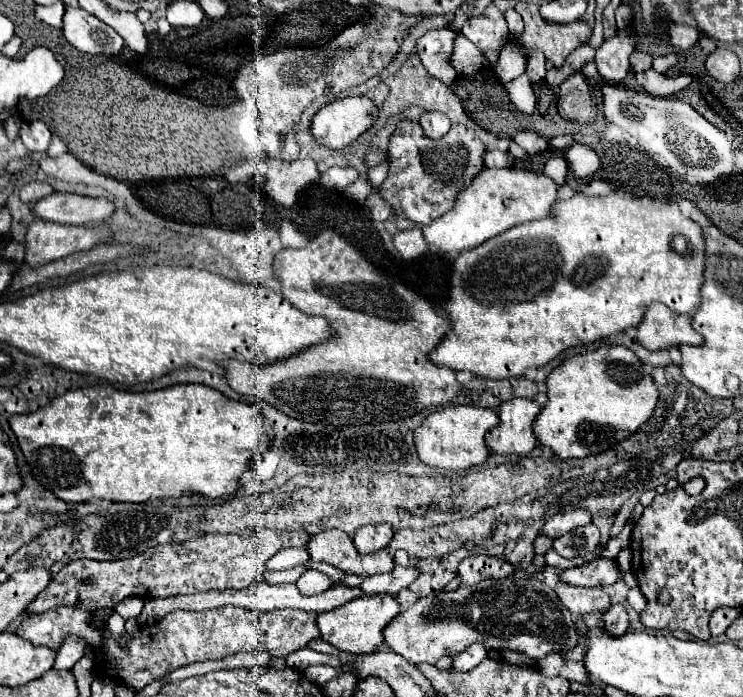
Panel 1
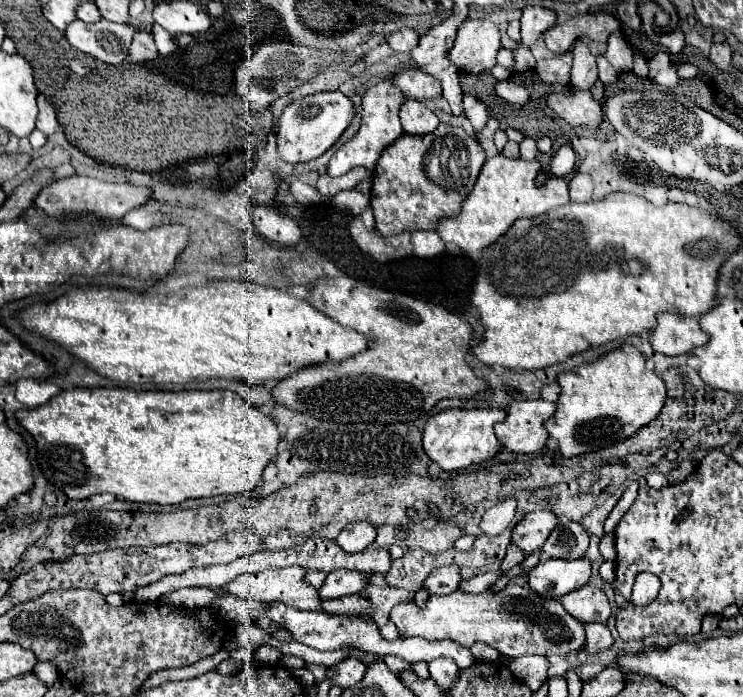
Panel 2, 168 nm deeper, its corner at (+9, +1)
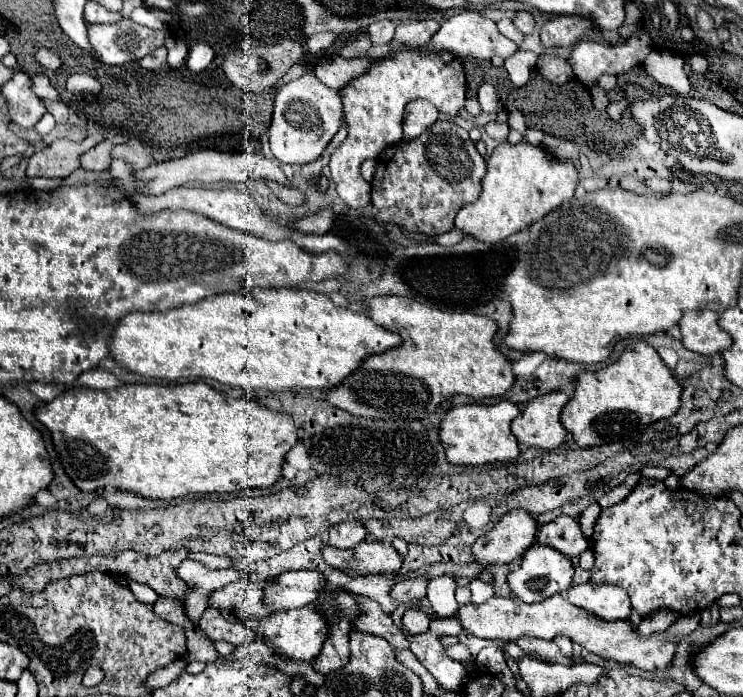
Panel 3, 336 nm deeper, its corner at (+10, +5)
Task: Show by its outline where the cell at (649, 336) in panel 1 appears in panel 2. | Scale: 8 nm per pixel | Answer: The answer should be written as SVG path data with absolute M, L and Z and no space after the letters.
M662 313L652 329L650 343L654 351L664 355L688 355L692 349L706 345L708 339L696 317Z

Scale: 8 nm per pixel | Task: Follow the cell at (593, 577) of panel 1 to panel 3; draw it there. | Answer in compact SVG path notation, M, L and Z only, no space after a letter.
M533 545L521 559L521 567L517 571L511 571L509 575L509 587L513 595L517 595L521 601L537 603L545 597L551 597L555 593L565 593L573 585L575 565L569 557L561 557L555 549L549 549L545 545Z

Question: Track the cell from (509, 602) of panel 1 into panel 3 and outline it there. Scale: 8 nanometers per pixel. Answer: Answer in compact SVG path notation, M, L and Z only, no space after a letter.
M553 595L541 603L531 603L531 605L519 601L517 597L493 597L483 605L475 605L475 603L463 605L457 611L457 619L459 619L459 625L467 633L487 639L487 641L517 643L525 635L551 641L557 635L565 635L573 643L581 645L583 649L603 659L613 659L619 663L633 663L647 671L657 671L657 669L667 667L675 655L675 645L679 643L679 639L689 635L689 631L693 631L699 625L699 613L691 613L691 615L679 617L663 633L655 633L651 637L639 637L629 621L623 621L623 619L605 621L593 613L587 613L585 609L577 609L561 595Z

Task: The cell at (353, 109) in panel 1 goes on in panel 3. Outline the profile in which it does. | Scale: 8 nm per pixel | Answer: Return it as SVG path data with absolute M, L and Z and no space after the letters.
M305 75L283 87L275 95L273 121L269 127L271 151L281 163L311 163L319 159L327 143L343 123L341 95L317 81L315 75Z

